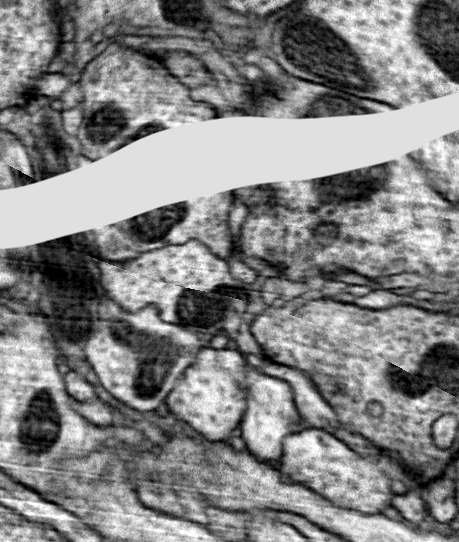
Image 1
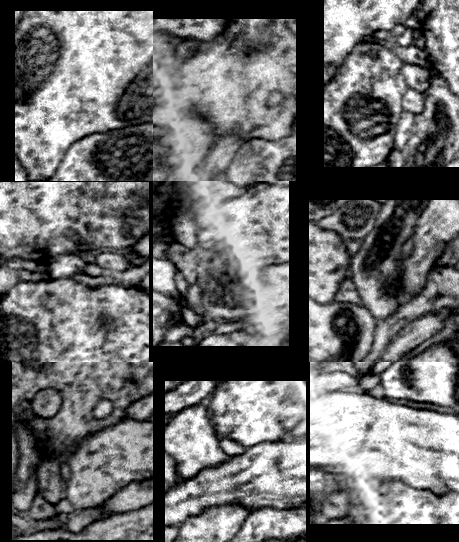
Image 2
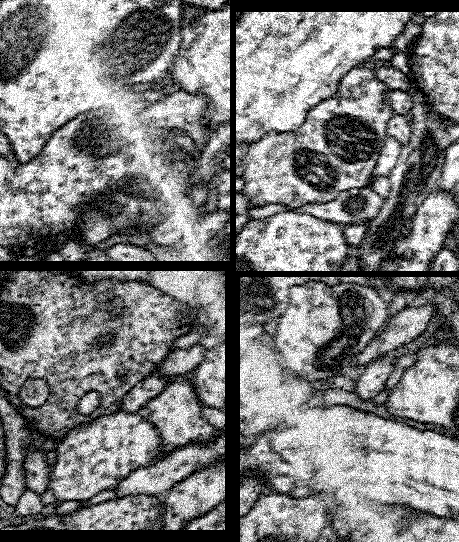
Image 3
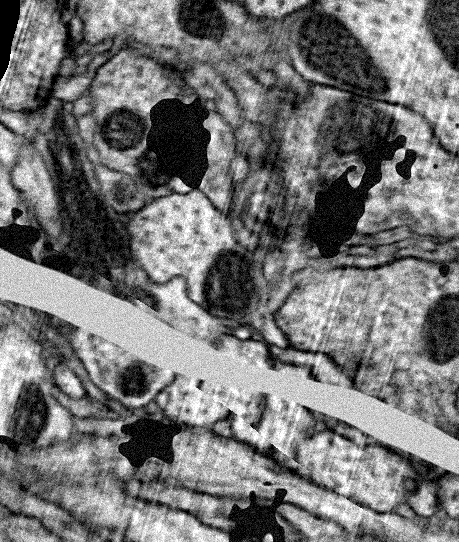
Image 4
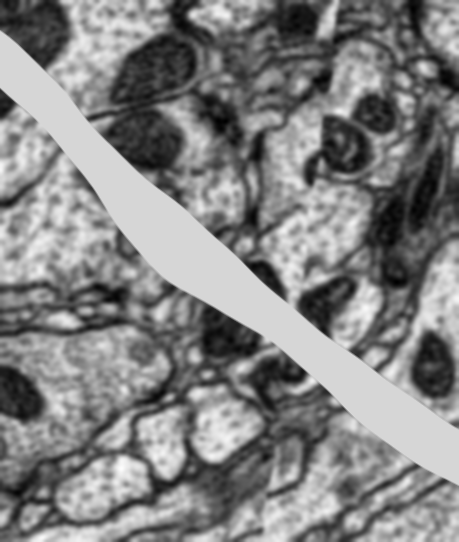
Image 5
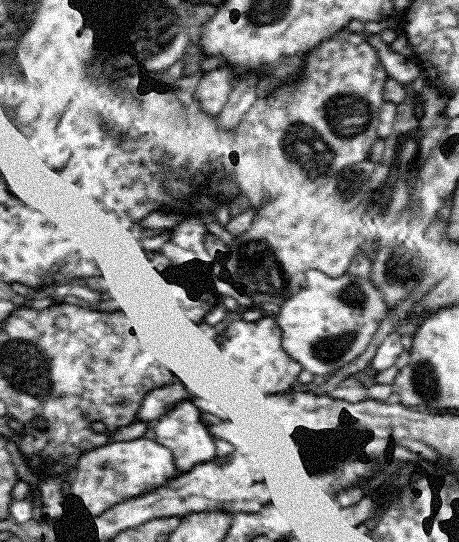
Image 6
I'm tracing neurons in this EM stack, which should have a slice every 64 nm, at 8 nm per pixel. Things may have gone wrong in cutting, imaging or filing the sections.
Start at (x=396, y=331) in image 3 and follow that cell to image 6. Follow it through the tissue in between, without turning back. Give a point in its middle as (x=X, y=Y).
(x=448, y=291)

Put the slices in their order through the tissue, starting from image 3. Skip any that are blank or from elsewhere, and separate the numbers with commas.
3, 2, 6, 4, 1, 5

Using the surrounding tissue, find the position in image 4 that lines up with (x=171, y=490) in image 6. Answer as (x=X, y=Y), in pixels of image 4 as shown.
(x=281, y=475)

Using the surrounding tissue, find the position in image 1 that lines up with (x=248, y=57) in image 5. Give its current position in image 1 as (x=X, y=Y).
(x=230, y=37)

